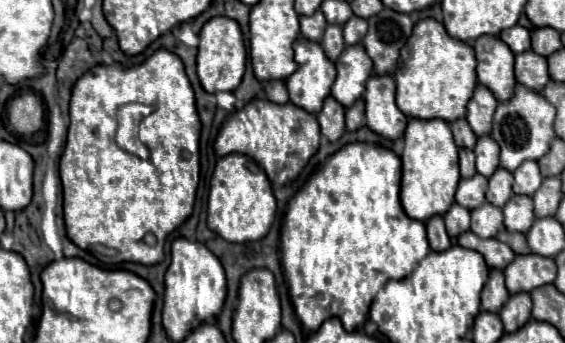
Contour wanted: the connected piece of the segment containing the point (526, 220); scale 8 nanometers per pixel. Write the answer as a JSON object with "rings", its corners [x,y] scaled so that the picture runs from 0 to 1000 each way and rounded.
{"rings":[[[906,569],[888,615],[892,615],[892,662],[899,673],[931,679],[945,650],[942,580],[931,569]]]}

